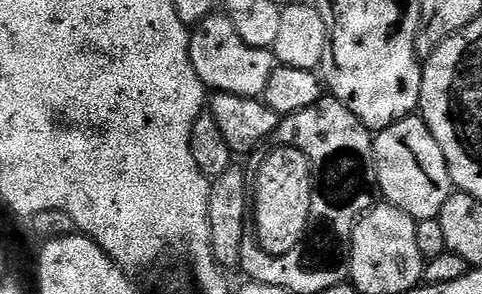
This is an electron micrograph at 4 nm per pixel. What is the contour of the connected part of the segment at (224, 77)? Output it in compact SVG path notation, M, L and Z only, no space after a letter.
M207 16L201 24L191 29L188 41L190 62L194 62L194 70L198 70L198 78L202 78L205 89L239 96L263 97L266 82L278 66L276 58L269 49L246 46L246 42L238 38L238 30L234 30L234 22L230 22L228 16Z

